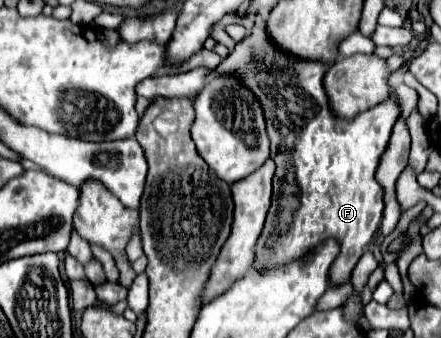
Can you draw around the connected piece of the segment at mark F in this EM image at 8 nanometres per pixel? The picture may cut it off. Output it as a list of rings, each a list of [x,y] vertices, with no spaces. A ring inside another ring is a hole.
[[[260,16],[254,22],[252,32],[236,42],[234,50],[212,70],[214,76],[230,76],[240,80],[260,102],[264,118],[266,118],[266,132],[270,136],[270,158],[276,164],[274,172],[274,194],[272,206],[258,240],[256,260],[262,264],[278,264],[278,260],[294,260],[294,256],[302,256],[308,252],[318,240],[338,236],[342,244],[342,254],[334,260],[334,268],[330,268],[330,280],[334,284],[342,284],[350,278],[350,270],[356,266],[360,256],[364,254],[368,242],[376,234],[382,210],[384,210],[384,188],[376,180],[376,168],[380,158],[388,146],[390,132],[394,122],[400,116],[400,104],[396,96],[376,104],[368,112],[356,114],[352,120],[340,118],[332,112],[328,94],[324,90],[324,76],[330,64],[320,60],[304,60],[298,56],[288,54],[282,50],[268,34],[266,20]]]

